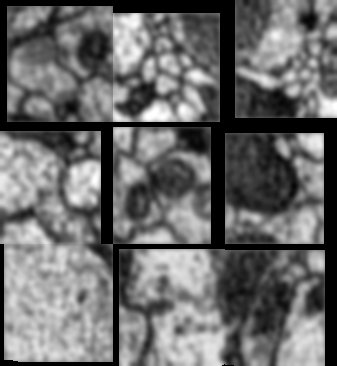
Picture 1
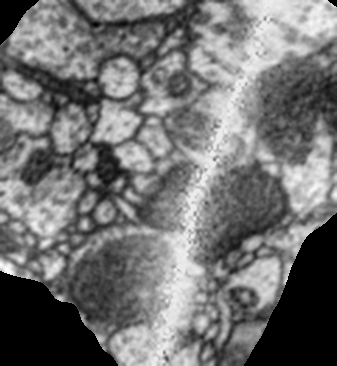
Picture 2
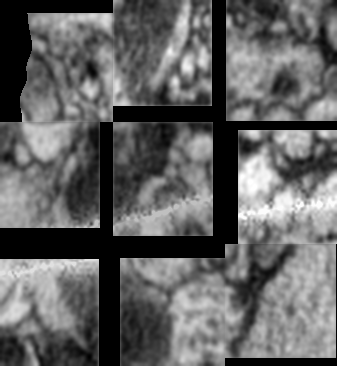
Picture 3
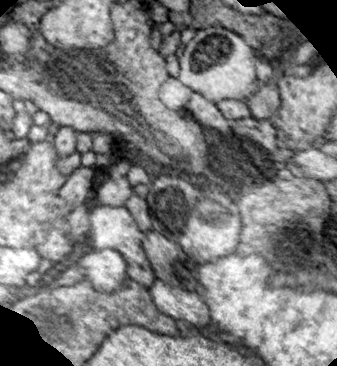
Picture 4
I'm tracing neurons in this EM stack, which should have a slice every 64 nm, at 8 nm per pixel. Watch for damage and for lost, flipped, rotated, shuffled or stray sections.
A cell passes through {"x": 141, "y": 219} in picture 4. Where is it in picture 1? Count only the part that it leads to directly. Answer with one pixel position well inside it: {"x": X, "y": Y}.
{"x": 152, "y": 145}

